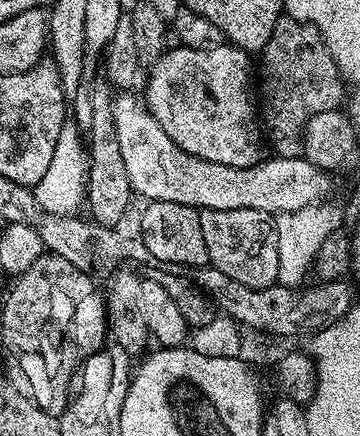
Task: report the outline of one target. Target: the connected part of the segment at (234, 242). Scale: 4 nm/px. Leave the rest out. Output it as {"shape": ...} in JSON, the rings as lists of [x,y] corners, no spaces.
{"shape":[[[209,210],[200,211],[201,234],[205,237],[205,250],[209,264],[227,274],[241,286],[263,289],[279,279],[277,262],[277,234],[272,213],[261,210]]]}

